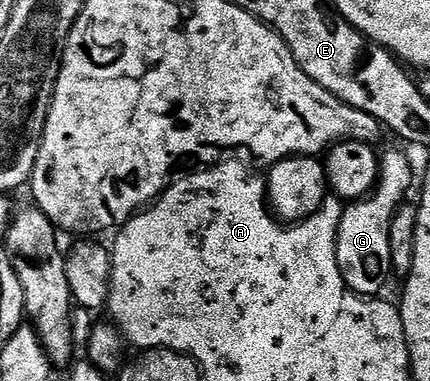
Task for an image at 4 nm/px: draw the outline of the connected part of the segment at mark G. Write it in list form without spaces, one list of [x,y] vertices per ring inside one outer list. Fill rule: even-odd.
[[[392,149],[382,153],[380,158],[380,178],[376,188],[368,197],[351,202],[345,208],[336,240],[336,258],[343,281],[347,283],[348,289],[367,297],[379,296],[379,292],[392,277],[390,229],[414,179],[410,161],[402,152]]]

